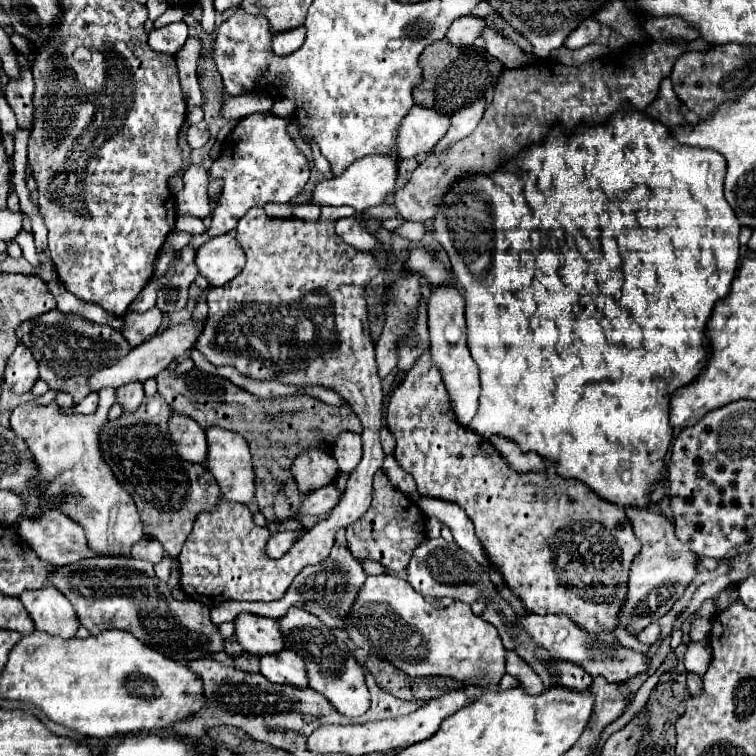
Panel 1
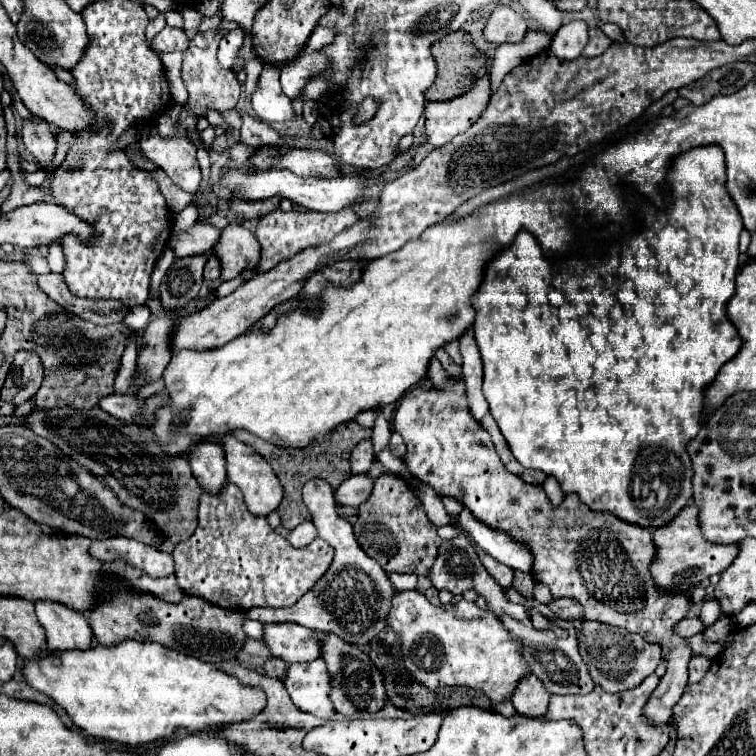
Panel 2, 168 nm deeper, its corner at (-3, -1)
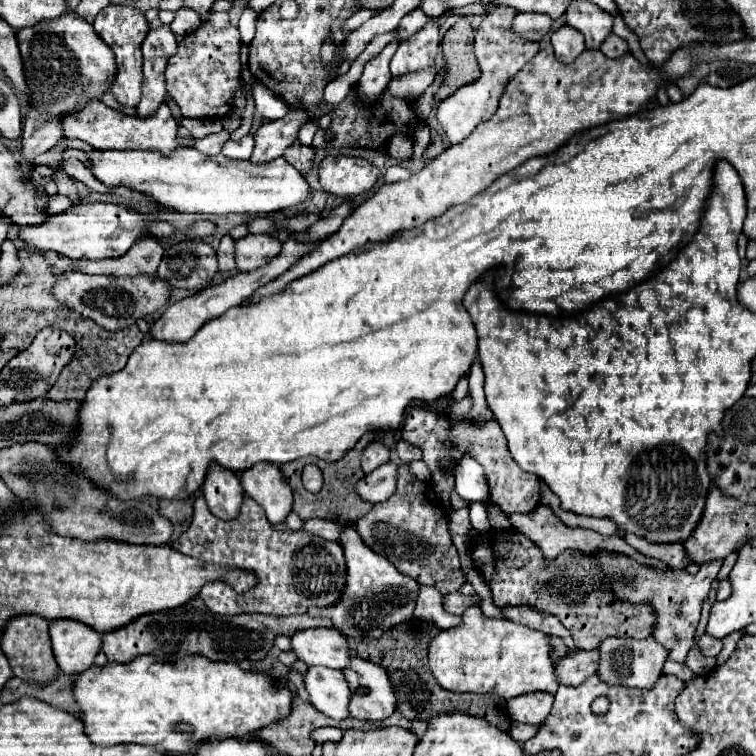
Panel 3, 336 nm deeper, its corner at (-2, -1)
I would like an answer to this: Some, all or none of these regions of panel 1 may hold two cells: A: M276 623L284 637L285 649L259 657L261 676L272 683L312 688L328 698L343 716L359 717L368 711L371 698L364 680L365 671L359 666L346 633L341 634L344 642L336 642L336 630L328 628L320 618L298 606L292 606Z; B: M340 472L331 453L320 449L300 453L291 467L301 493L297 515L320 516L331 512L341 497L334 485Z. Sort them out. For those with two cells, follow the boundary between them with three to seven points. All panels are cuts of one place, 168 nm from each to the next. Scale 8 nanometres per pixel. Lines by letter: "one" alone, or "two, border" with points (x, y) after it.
A: two, border (285, 649), (294, 650), (303, 660), (308, 686)
B: two, border (333, 483), (327, 483), (322, 487), (304, 492), (301, 495)

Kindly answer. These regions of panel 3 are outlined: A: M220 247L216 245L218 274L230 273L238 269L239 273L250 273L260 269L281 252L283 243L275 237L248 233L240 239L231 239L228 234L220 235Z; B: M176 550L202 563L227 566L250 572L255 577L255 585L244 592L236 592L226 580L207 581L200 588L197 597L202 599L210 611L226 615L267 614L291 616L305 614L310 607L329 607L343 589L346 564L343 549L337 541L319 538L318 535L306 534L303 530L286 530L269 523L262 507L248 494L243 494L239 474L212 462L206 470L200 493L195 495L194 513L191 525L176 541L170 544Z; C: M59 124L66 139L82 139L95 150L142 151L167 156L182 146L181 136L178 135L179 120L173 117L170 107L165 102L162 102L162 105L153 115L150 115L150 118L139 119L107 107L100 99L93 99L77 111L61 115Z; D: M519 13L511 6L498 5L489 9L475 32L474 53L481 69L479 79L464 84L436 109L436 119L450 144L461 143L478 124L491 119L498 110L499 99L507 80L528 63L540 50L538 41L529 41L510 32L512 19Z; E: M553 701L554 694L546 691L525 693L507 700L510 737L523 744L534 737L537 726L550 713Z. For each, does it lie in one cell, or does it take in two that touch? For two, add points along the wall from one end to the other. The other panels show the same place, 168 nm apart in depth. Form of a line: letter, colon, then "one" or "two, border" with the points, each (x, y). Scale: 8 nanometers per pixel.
A: two, border (234, 239), (233, 259), (235, 268)
B: two, border (200, 492), (207, 507), (222, 519), (233, 518), (238, 513), (243, 494)
C: one
D: one
E: two, border (509, 720), (523, 723), (536, 726)

